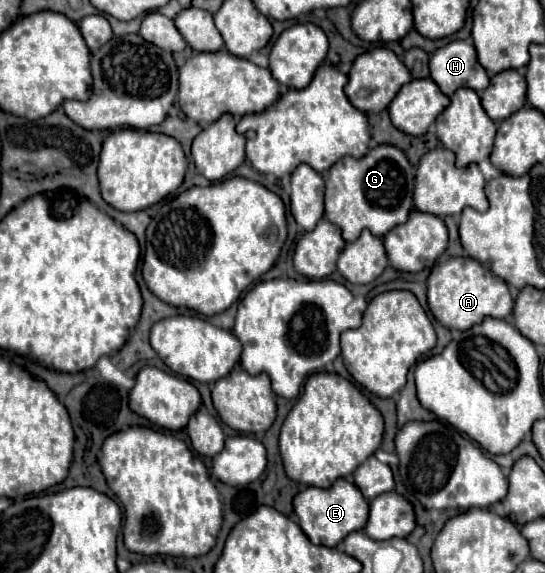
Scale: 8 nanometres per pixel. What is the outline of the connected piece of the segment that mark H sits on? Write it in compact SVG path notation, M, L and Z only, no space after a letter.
M455 40L431 54L431 78L445 96L457 88L483 92L489 86L489 74L477 60L477 50L471 40Z

